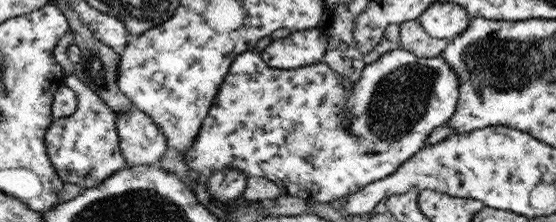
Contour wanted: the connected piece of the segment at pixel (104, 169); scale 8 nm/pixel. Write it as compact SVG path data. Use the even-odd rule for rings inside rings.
M74 73L66 77L65 85L76 93L77 109L74 114L66 118L52 121L46 134L47 154L63 184L76 184L83 190L96 188L120 170L132 168L128 165L128 160L124 159L119 147L119 133L116 126L118 114Z

